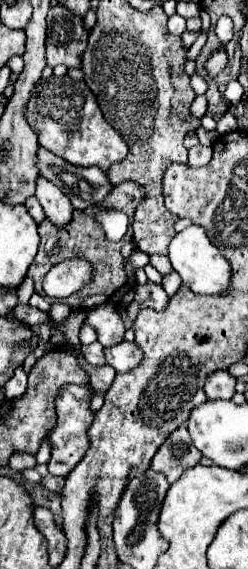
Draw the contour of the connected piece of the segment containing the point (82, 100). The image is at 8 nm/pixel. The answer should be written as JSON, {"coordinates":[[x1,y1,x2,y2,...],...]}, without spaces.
{"coordinates":[[70,77,40,79,36,85,36,97,28,103,28,123,34,127,42,147,74,165,98,165,106,173,110,165,126,159,128,155,128,143,104,119,92,91,88,91,84,83,76,83]]}

